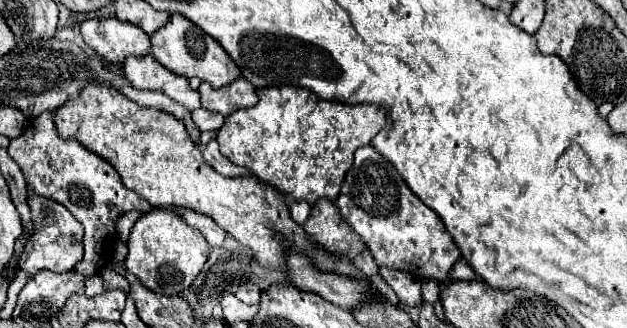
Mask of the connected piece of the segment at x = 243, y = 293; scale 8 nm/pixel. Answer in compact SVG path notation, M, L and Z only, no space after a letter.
M246 281L246 283L242 283L240 287L238 287L238 291L234 293L240 301L244 301L244 303L250 303L250 305L258 305L260 303L260 287L256 285L256 283L250 283L250 281Z

